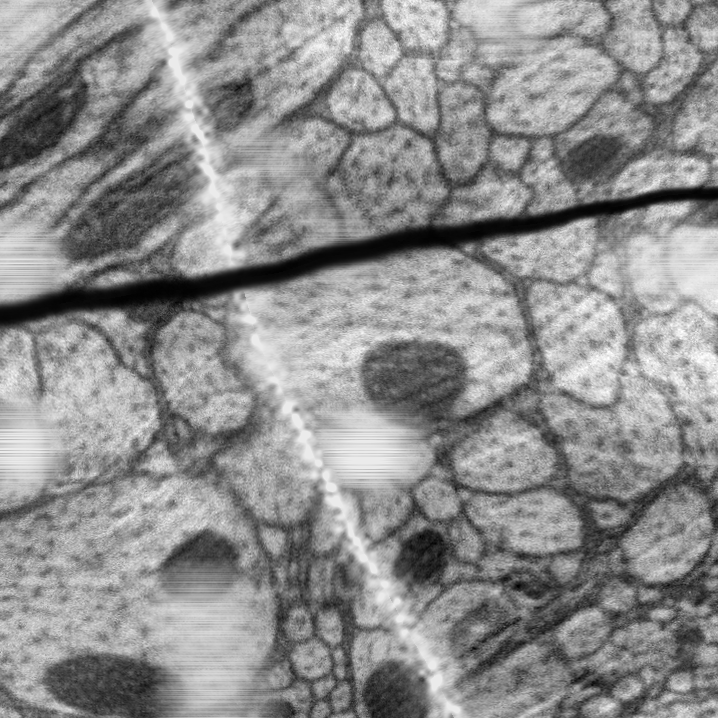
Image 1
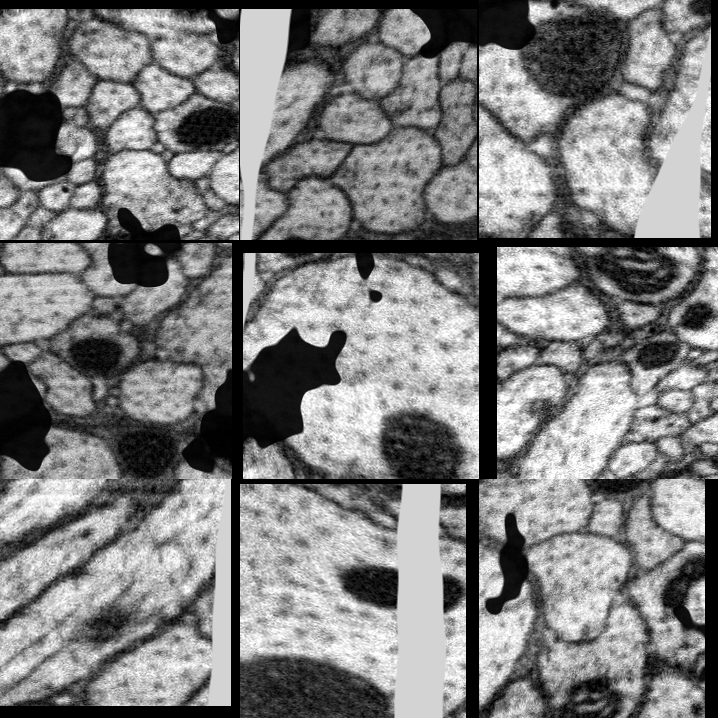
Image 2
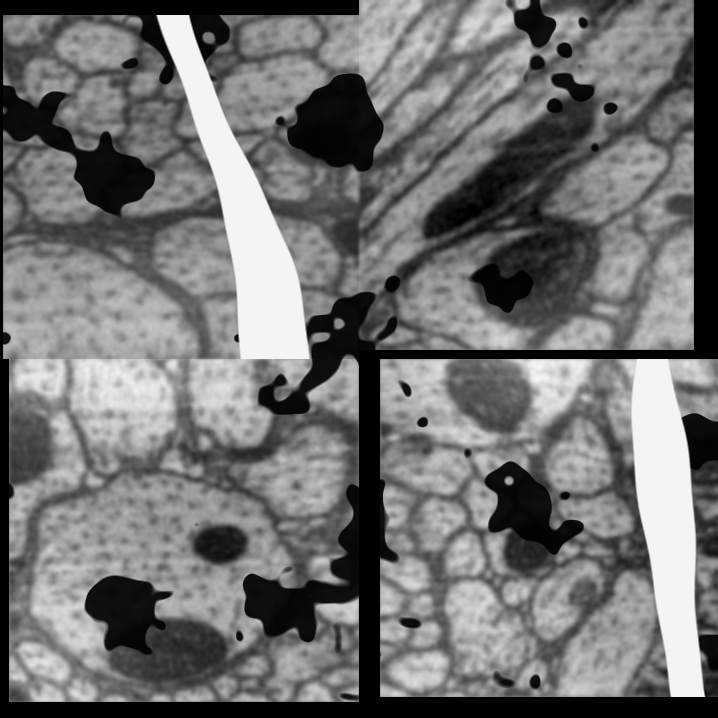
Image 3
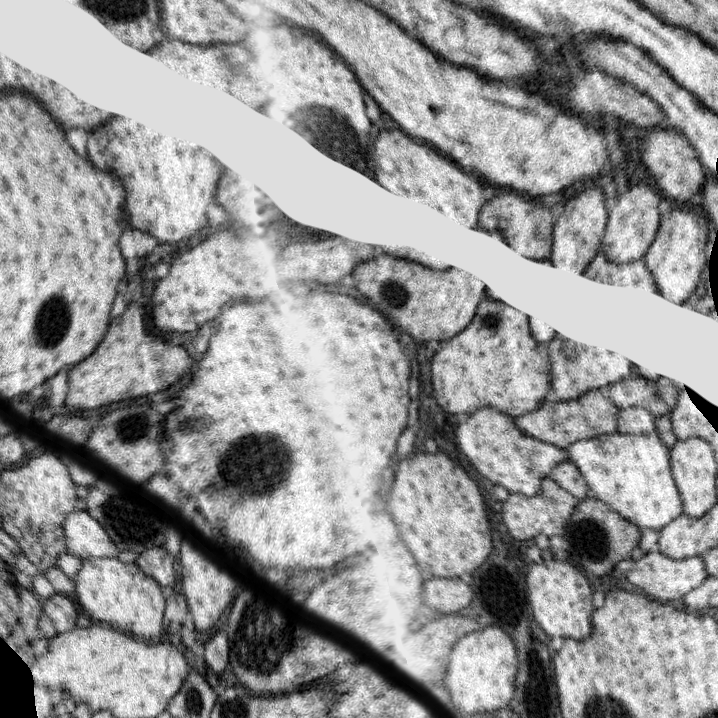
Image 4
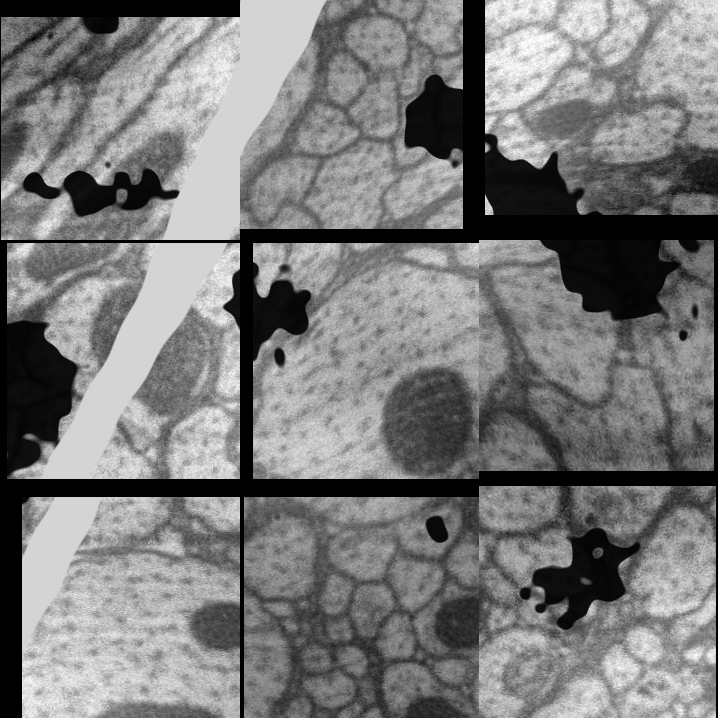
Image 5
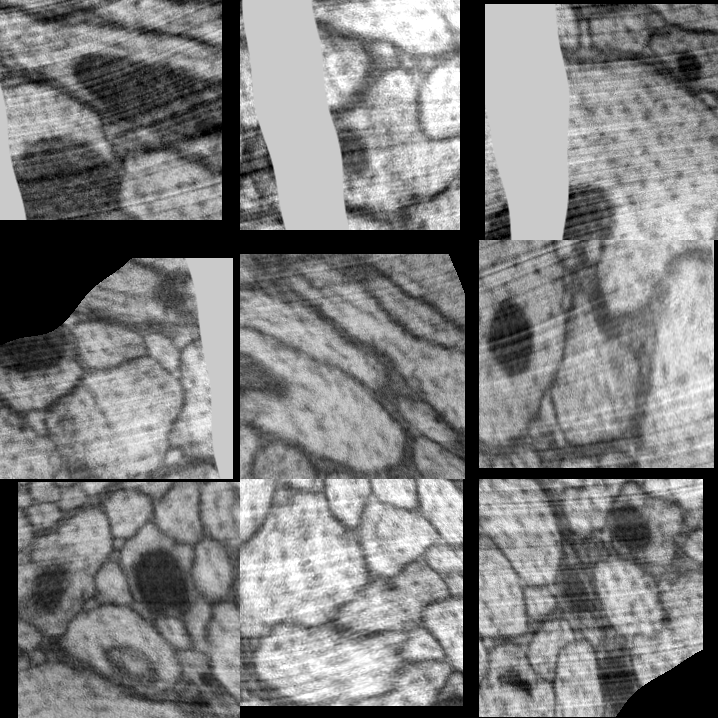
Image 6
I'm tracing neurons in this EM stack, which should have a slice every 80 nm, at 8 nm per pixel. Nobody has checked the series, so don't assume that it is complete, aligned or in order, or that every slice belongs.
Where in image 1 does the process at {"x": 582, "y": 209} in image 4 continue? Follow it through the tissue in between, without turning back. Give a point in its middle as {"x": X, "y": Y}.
{"x": 357, "y": 98}

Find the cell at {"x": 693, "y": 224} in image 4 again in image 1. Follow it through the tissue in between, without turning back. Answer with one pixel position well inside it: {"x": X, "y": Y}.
{"x": 416, "y": 19}

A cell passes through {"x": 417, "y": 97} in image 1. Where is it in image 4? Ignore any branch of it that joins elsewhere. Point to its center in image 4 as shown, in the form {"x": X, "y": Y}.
{"x": 579, "y": 361}

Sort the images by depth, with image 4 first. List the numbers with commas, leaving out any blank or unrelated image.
4, 2, 3, 6, 5, 1

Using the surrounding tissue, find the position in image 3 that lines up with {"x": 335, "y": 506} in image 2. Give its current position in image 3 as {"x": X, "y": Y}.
{"x": 193, "y": 482}

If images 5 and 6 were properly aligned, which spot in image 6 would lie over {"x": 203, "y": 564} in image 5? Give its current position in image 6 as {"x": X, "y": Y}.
{"x": 560, "y": 283}

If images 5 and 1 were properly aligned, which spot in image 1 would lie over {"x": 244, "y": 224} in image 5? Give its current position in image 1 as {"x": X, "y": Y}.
{"x": 250, "y": 179}

